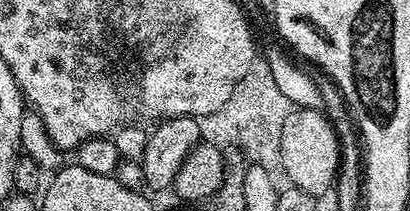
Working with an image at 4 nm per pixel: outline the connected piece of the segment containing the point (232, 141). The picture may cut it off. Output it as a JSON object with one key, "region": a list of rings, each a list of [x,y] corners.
{"region":[[[258,57],[238,81],[223,107],[208,116],[197,118],[200,138],[207,145],[238,148],[246,161],[251,164],[268,164],[269,170],[276,173],[281,170],[283,124],[295,108],[294,103],[280,93],[265,58]]]}

